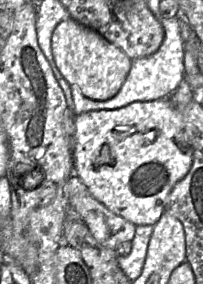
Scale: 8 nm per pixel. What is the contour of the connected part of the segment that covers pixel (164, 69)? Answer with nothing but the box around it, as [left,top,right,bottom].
[70,17,185,115]

